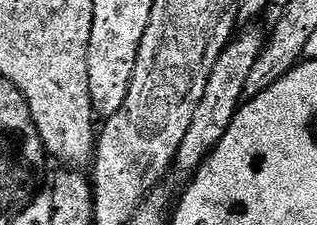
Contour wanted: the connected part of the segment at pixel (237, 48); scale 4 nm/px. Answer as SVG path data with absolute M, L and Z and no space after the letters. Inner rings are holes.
M248 24L233 37L225 46L224 51L218 56L214 68L210 72L210 80L206 80L206 90L202 92L202 100L194 108L194 118L190 120L190 128L186 128L186 136L182 136L182 144L176 153L174 174L183 180L191 179L199 170L218 140L230 128L237 110L242 105L245 97L244 84L252 71L252 63L258 60L260 51L266 41L265 31L260 31L256 24ZM241 33L241 34L240 34Z

